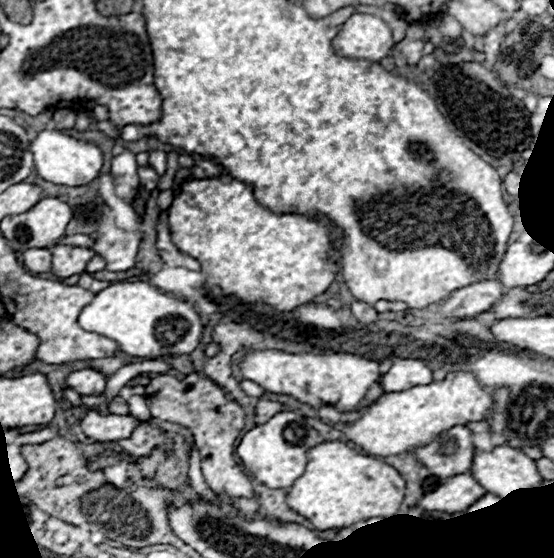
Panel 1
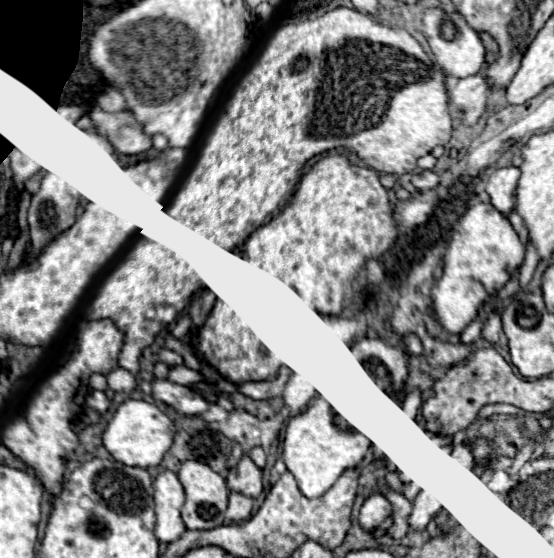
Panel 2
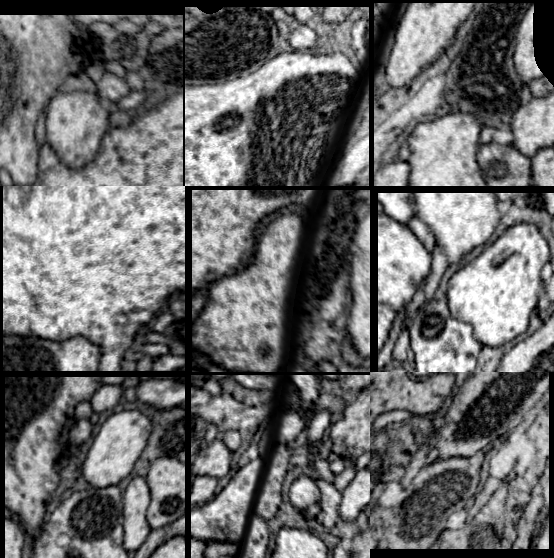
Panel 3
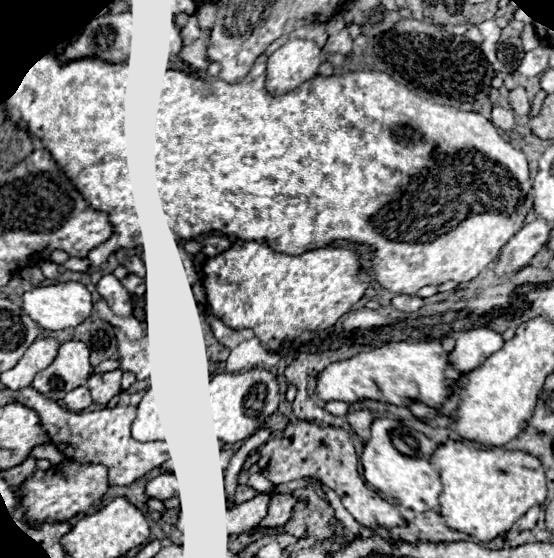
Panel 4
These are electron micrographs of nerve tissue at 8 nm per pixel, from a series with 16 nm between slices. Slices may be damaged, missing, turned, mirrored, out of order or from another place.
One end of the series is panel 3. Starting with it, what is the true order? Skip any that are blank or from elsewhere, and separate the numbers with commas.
3, 2, 4, 1

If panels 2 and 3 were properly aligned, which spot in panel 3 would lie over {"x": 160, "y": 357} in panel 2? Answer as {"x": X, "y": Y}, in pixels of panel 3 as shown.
{"x": 143, "y": 353}

